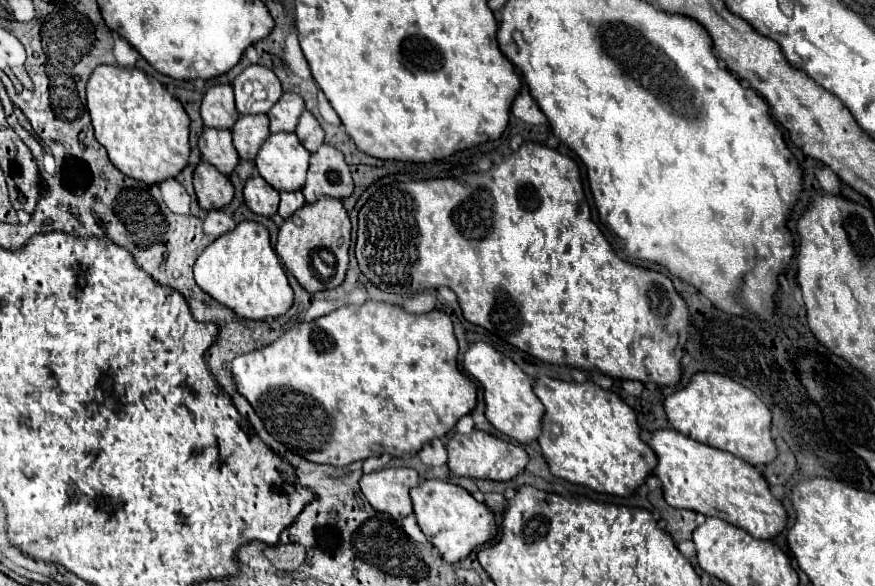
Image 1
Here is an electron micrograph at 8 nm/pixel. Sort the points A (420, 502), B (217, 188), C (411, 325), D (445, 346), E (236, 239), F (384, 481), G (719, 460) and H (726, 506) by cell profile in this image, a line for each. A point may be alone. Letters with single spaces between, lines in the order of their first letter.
A
B
C D
E
F
G H

